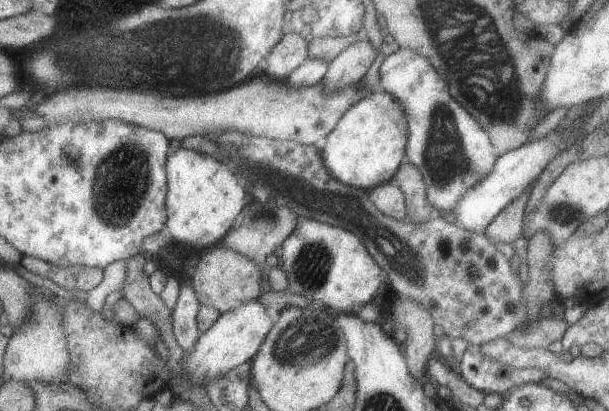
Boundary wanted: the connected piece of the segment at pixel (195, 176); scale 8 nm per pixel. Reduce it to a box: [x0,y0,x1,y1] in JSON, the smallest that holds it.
[167,148,251,247]

